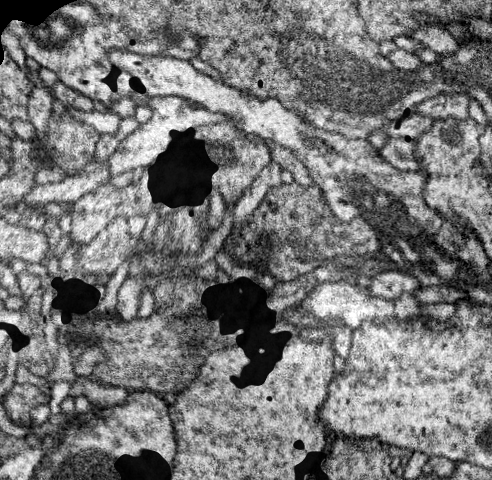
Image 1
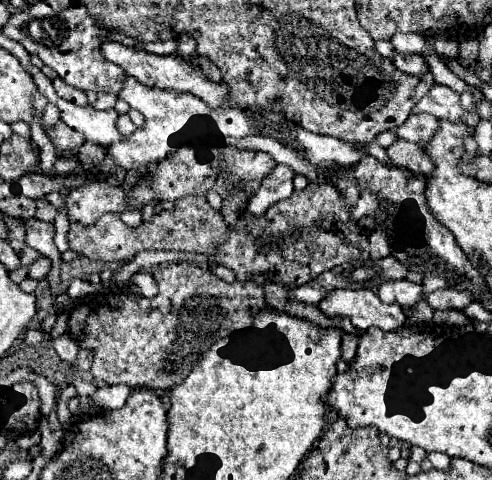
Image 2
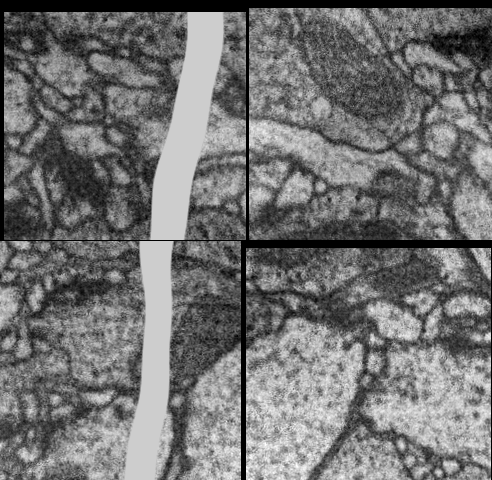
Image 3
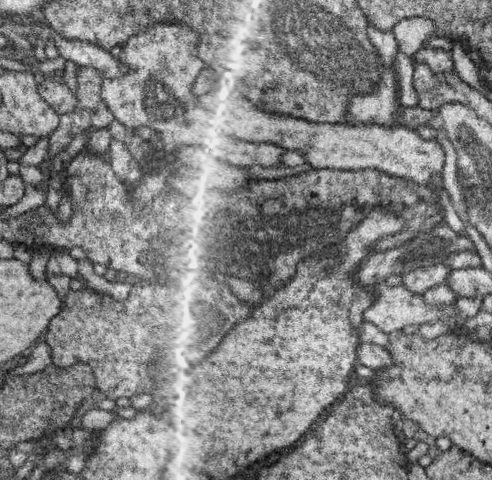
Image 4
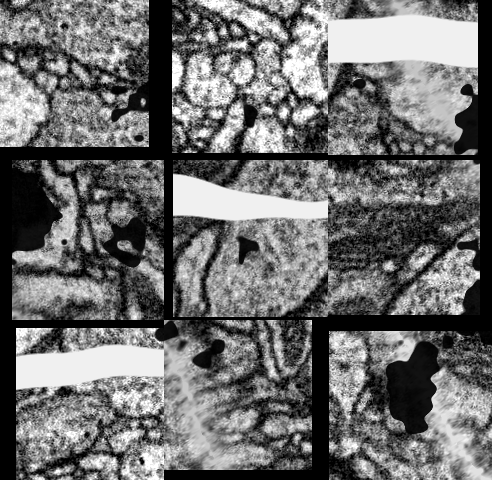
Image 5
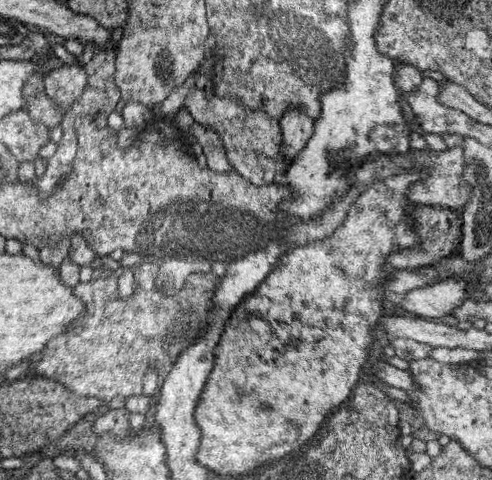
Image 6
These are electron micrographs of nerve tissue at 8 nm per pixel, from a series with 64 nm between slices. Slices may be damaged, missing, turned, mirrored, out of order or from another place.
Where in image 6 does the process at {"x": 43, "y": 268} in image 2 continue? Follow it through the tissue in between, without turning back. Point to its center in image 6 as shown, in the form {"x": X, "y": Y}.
{"x": 81, "y": 253}

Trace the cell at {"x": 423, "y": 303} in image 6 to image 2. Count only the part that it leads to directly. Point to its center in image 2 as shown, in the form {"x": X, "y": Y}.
{"x": 406, "y": 293}

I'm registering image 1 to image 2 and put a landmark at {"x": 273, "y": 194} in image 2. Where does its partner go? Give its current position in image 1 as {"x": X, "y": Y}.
{"x": 265, "y": 184}

